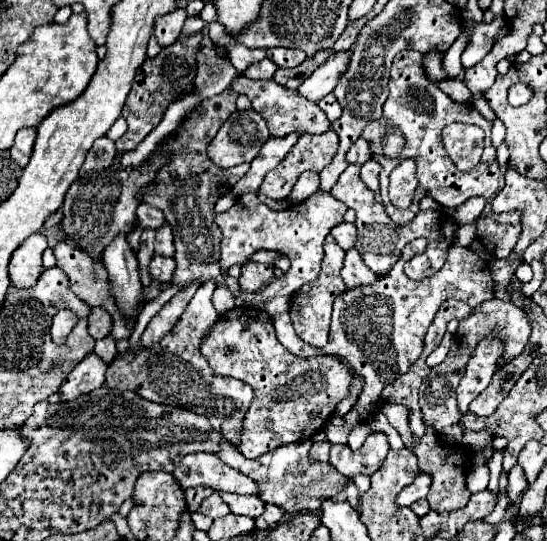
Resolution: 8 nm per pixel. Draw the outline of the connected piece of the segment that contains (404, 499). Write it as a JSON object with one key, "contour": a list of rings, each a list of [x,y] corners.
{"contour":[[[419,474],[413,484],[405,486],[405,488],[401,490],[401,494],[397,496],[395,504],[397,504],[397,506],[411,506],[415,500],[427,496],[429,486],[431,486],[431,476],[429,476],[429,474]]]}

